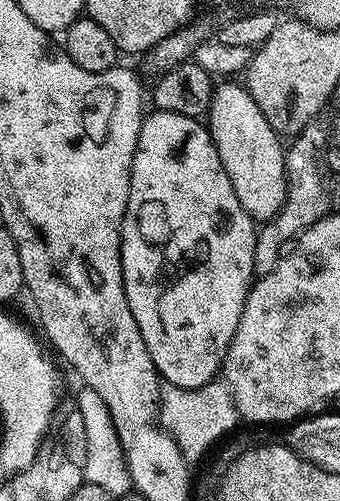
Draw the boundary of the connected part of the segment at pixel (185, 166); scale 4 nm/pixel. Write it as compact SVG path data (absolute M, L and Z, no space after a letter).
M153 110L151 114L149 119L147 116L140 124L138 145L132 162L130 197L126 201L126 213L120 230L120 264L124 278L124 292L130 305L130 313L134 313L134 321L138 321L142 341L146 341L146 349L154 361L156 370L160 372L161 380L174 387L196 390L213 382L221 374L228 346L242 317L248 290L252 288L254 282L254 245L258 227L252 216L246 213L246 209L242 209L234 193L234 185L230 185L230 177L226 177L226 169L222 169L218 149L214 149L207 126L199 118L179 115L173 111Z

